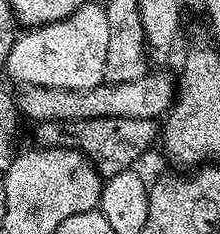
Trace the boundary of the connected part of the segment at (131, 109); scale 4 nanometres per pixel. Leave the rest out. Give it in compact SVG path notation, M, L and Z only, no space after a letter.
M146 72L139 80L102 84L86 90L43 90L29 88L19 98L20 113L30 118L33 124L42 122L78 122L88 118L103 116L123 116L124 118L160 119L168 115L175 101L175 78L169 74Z

